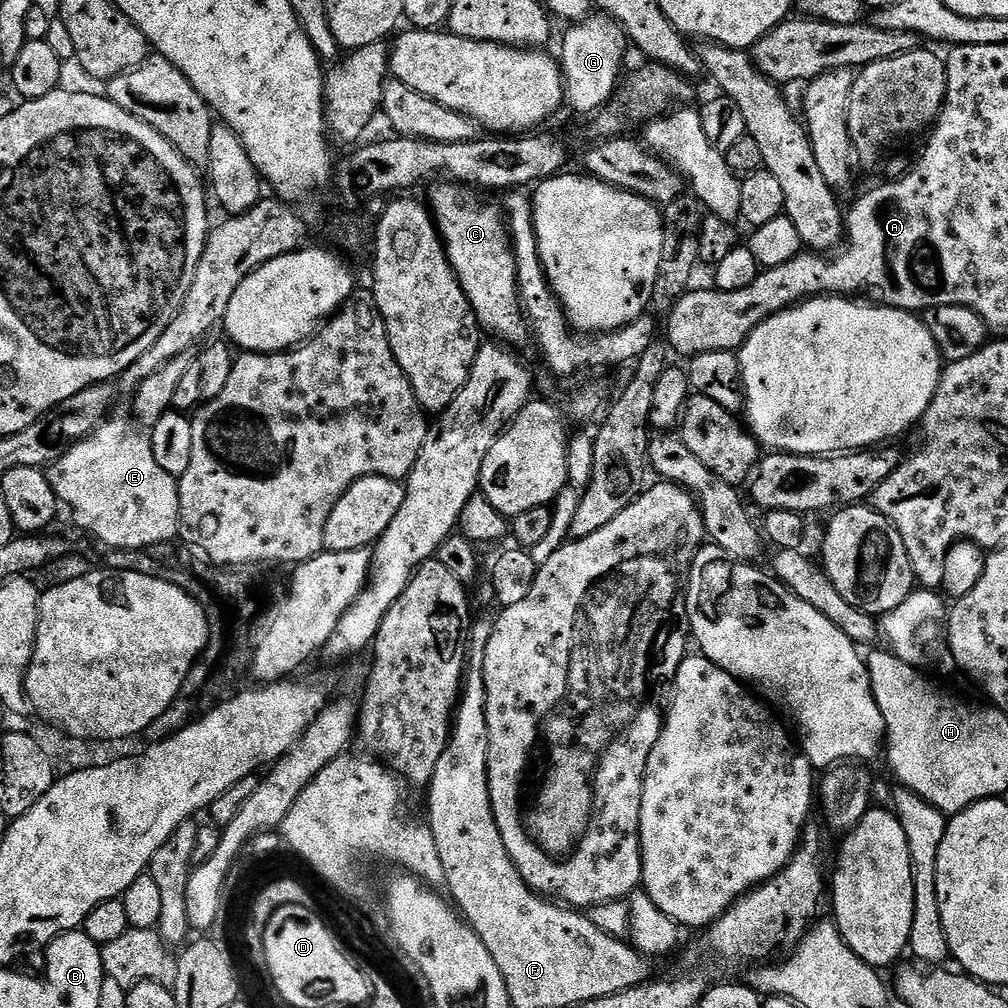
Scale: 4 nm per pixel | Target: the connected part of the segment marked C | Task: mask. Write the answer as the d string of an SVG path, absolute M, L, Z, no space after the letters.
M440 182L432 192L430 211L436 222L436 230L444 241L444 252L450 266L470 302L476 315L476 322L489 337L495 338L505 346L520 350L524 343L529 343L530 329L528 317L524 315L520 304L520 287L516 277L516 253L512 250L512 238L508 231L505 213L496 204L483 204L471 187L455 182Z

